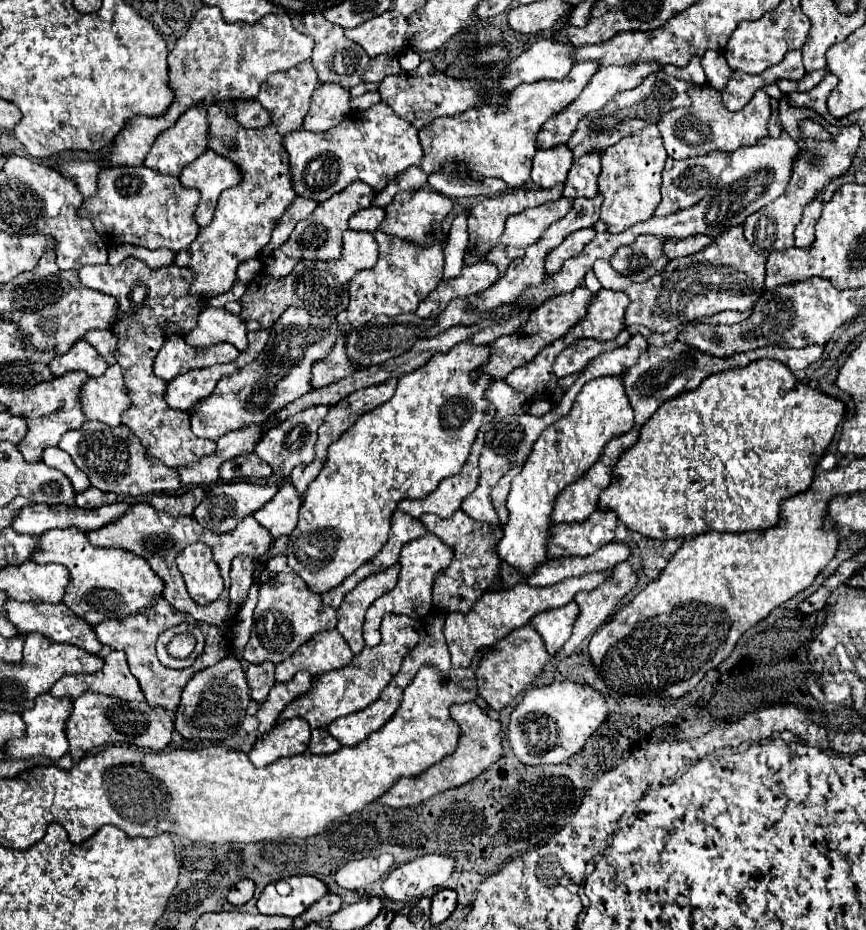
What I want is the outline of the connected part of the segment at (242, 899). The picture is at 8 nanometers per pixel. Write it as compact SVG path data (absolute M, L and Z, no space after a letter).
M242 879L230 887L228 903L232 903L234 907L240 907L240 905L248 903L252 899L252 895L254 895L254 883L250 879Z

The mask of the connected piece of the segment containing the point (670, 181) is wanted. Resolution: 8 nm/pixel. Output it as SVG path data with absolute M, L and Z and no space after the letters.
M712 153L710 157L692 157L692 159L666 159L664 171L662 171L662 201L654 209L654 217L666 217L670 213L676 213L678 209L686 209L690 205L696 205L700 197L704 197L706 189L712 189L718 181L718 175L728 165L730 155Z

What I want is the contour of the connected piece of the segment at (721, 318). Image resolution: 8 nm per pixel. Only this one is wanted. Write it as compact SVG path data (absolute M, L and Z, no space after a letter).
M722 311L722 313L716 313L714 317L706 317L704 321L706 323L738 323L738 321L744 321L750 313L736 313L736 311Z

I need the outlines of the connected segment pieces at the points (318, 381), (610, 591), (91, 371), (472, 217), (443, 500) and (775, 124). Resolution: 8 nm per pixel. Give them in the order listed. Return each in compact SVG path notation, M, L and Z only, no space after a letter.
M340 337L336 341L334 349L328 353L328 357L324 357L312 365L310 385L312 385L312 389L326 387L348 375L354 375L358 369L360 369L360 365L346 355L346 337Z
M624 561L624 563L620 563L618 567L614 567L614 573L612 573L612 577L610 579L606 579L604 583L602 583L602 587L598 587L598 589L594 589L594 591L586 591L586 593L578 593L576 597L574 597L574 601L578 603L578 607L580 607L580 615L578 615L578 619L576 619L576 625L574 625L574 631L572 631L572 637L568 639L568 643L564 645L564 649L554 657L554 661L562 661L564 657L568 657L586 637L590 637L590 635L594 635L596 633L596 629L598 627L602 627L612 615L614 615L614 611L616 611L616 607L618 607L618 603L622 601L622 597L628 593L628 591L632 591L634 587L636 587L636 581L638 581L638 575L634 573L634 569L630 567L630 563L628 561Z
M76 341L66 355L60 355L48 363L50 371L58 377L68 371L86 371L90 377L98 377L108 369L108 363L88 341Z
M556 185L554 189L514 189L514 191L508 191L508 193L502 193L498 197L488 197L484 201L480 201L468 215L468 233L470 233L470 245L468 245L468 252L465 254L464 265L474 265L476 262L484 259L490 249L498 243L502 231L504 231L504 223L506 223L506 217L510 215L516 215L516 213L522 213L524 209L528 207L538 207L542 203L548 203L548 201L556 201L562 197L562 187L564 185Z
M476 439L472 449L470 449L470 457L466 461L466 465L462 467L462 471L454 477L444 479L436 491L432 491L428 497L424 499L404 499L398 503L398 509L412 515L412 517L420 517L424 513L434 513L442 519L452 517L462 501L478 487L478 477L480 477L480 469L478 469L478 459L480 459L480 449L484 445L484 439Z
M772 99L772 117L768 121L768 133L770 137L780 137L782 133L782 125L778 121L778 101L776 99Z

